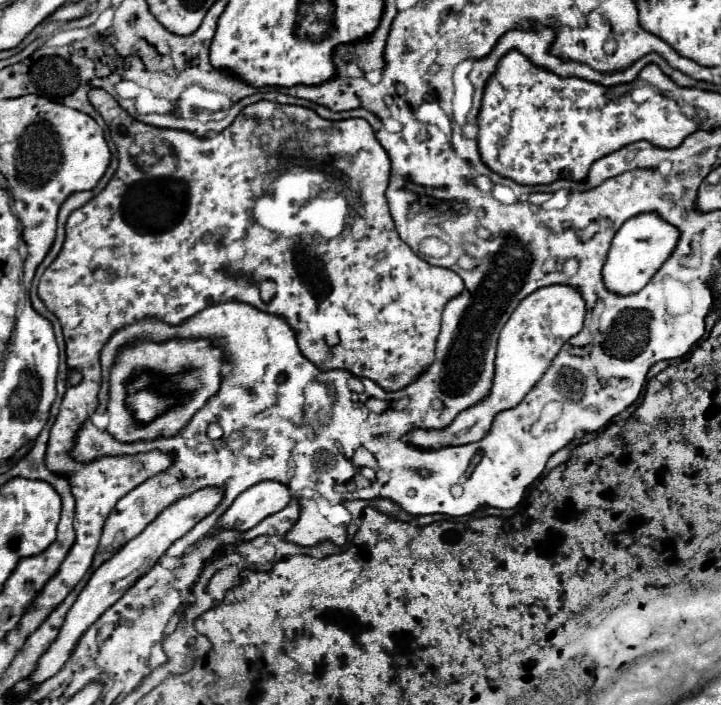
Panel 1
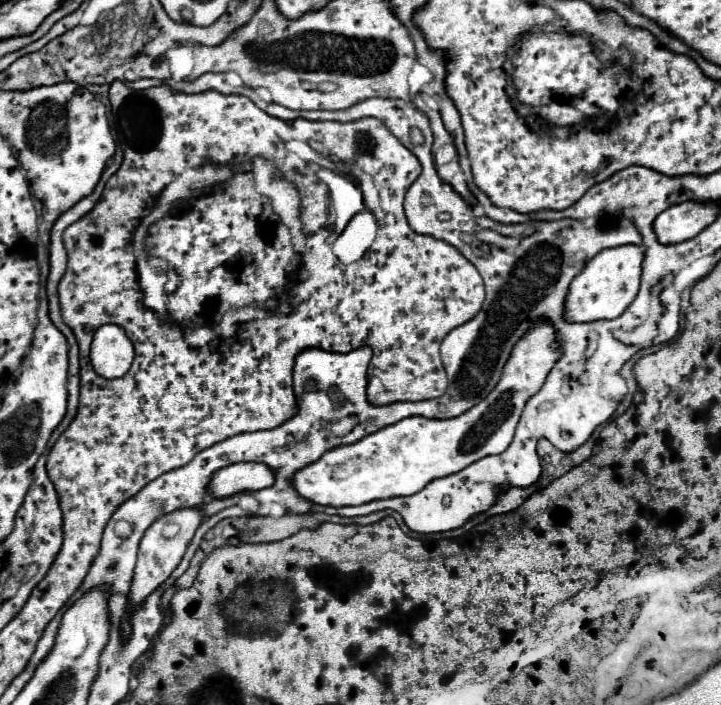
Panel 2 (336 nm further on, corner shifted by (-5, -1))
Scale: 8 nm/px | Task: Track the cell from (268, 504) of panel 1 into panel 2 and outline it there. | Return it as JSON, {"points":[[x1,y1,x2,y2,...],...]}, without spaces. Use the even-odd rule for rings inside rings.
{"points":[[538,319,532,329,514,345,512,357,496,389,476,407,454,419,408,417,384,427,352,445,340,445,324,453,316,463,304,467,294,477,294,487,304,499,320,505,344,507,362,505,376,499,406,497,424,489,432,479,462,471,470,463,506,451,514,437,526,401,540,391,550,369,560,359,556,331,548,319]]}

